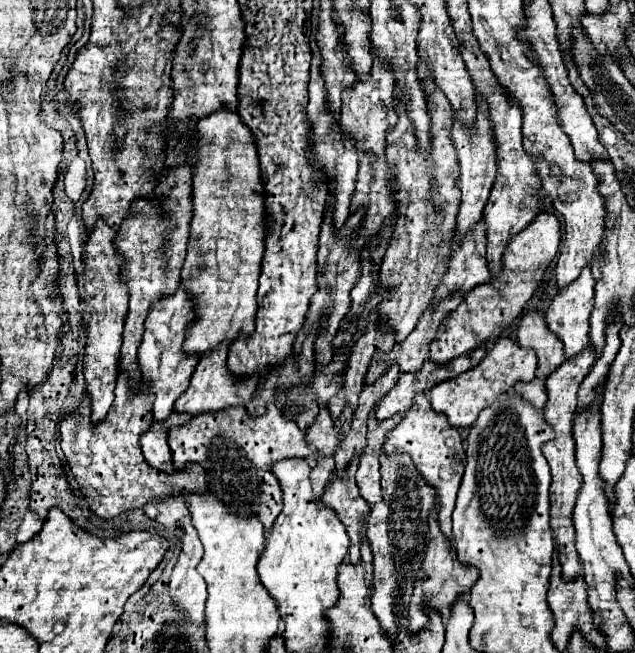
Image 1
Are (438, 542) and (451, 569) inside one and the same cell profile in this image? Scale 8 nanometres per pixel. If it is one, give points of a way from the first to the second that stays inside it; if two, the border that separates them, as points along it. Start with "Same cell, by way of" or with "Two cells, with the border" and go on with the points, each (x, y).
Same cell, by way of (440, 566)

